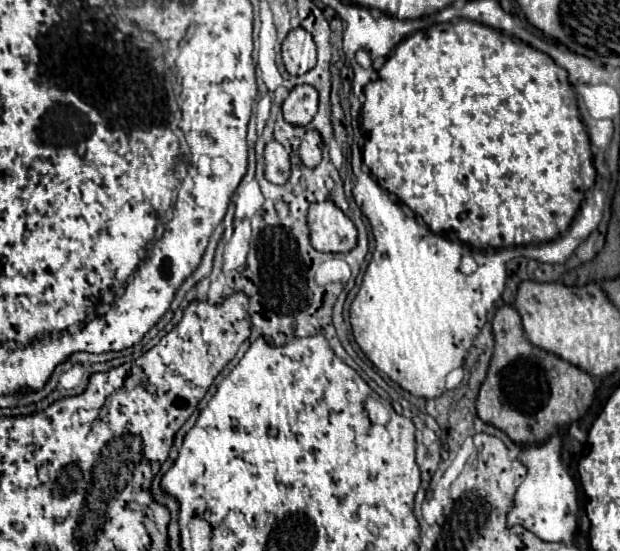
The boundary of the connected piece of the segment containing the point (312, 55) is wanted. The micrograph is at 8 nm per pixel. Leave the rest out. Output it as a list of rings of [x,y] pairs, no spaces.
[[[294,28],[282,42],[282,60],[292,76],[302,76],[316,64],[316,44],[304,28]]]

